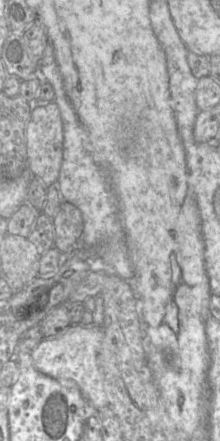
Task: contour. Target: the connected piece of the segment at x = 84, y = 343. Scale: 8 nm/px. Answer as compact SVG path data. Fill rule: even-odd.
M71 325L58 337L43 337L43 340L30 353L34 367L41 374L57 381L60 379L74 381L91 412L108 407L108 399L103 386L103 375L97 361L102 339L102 327L83 328L80 325Z

